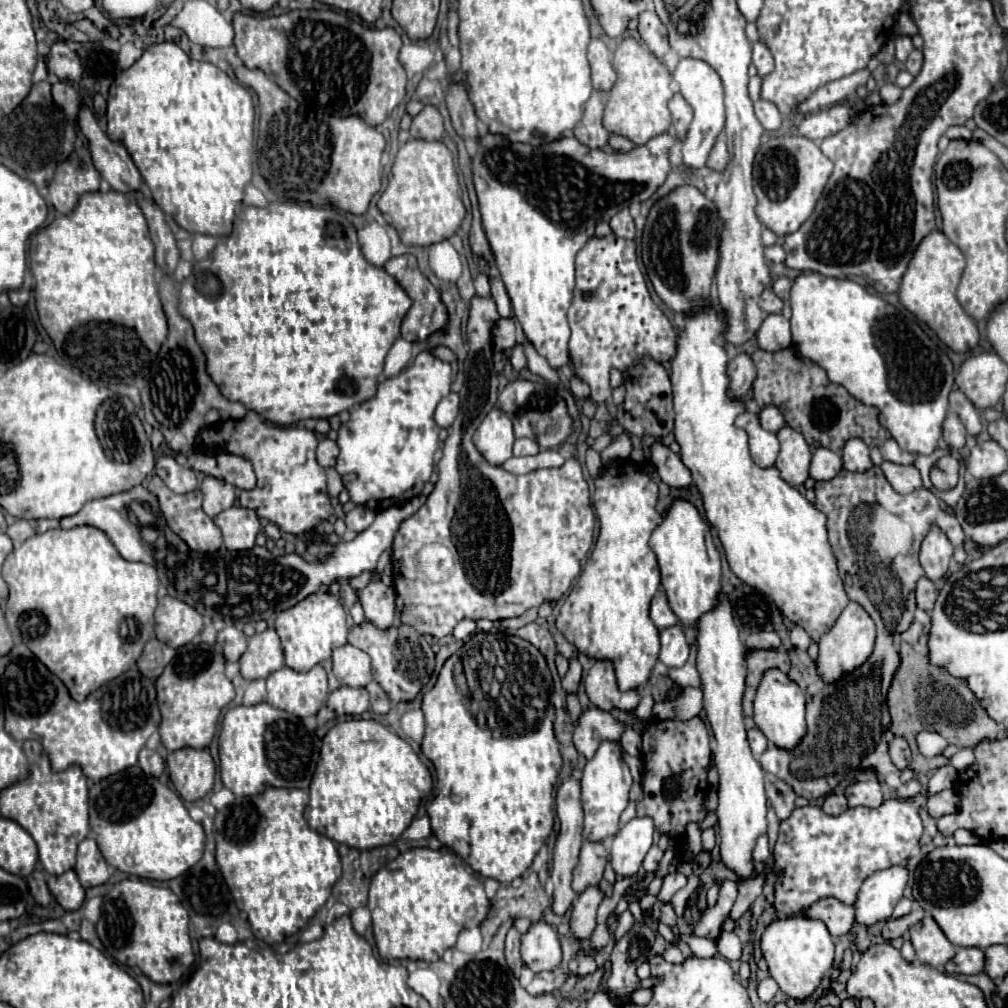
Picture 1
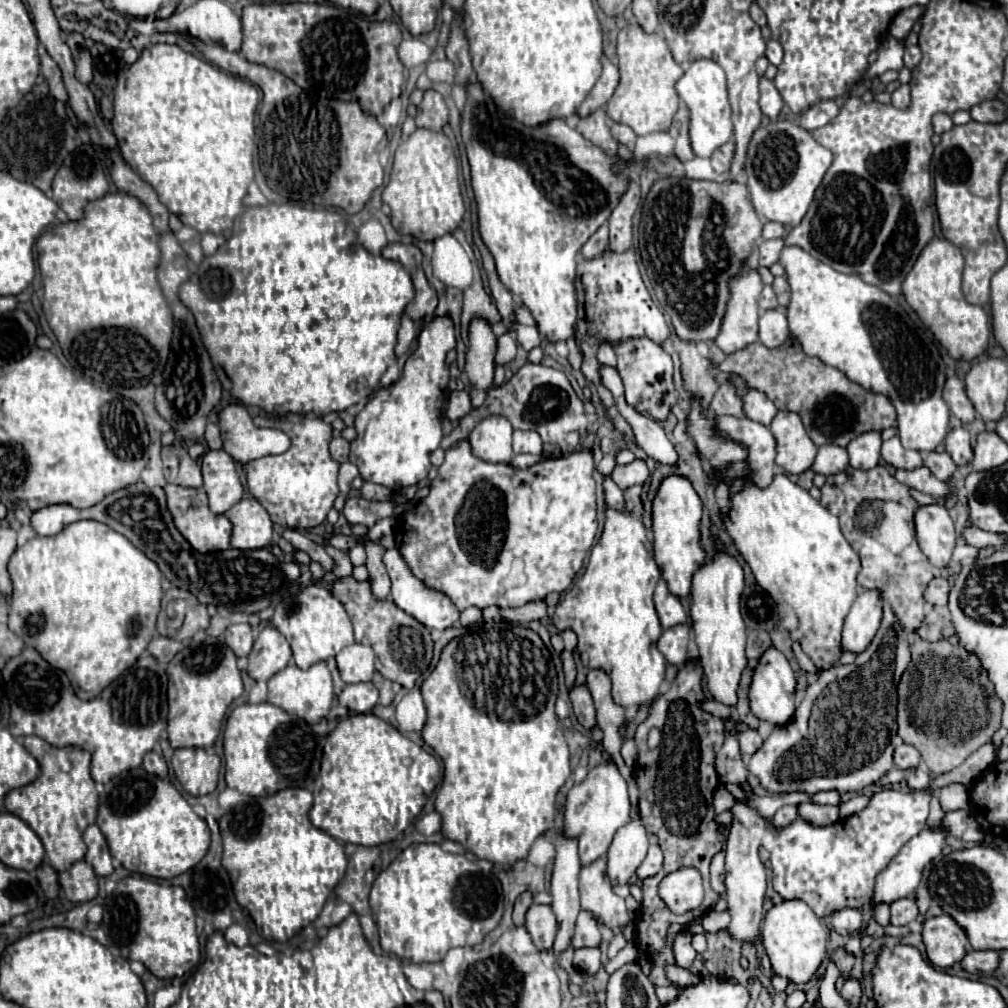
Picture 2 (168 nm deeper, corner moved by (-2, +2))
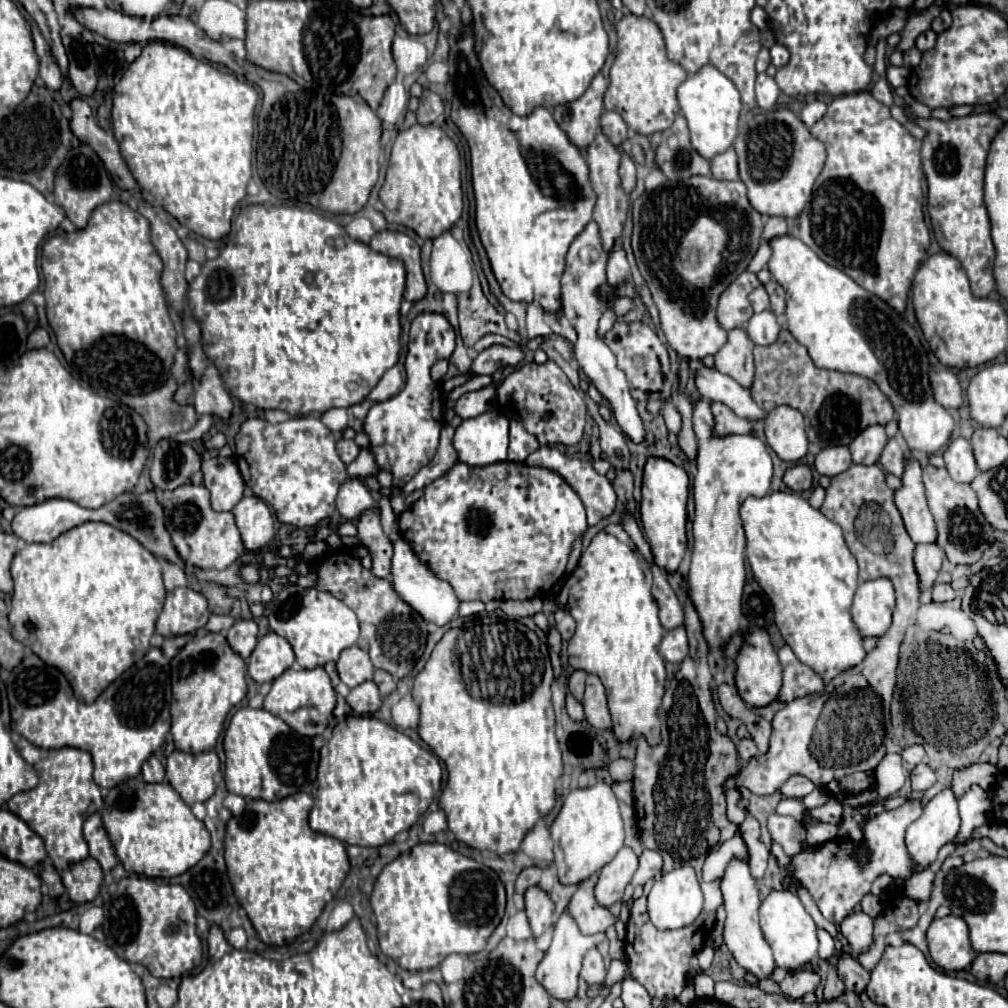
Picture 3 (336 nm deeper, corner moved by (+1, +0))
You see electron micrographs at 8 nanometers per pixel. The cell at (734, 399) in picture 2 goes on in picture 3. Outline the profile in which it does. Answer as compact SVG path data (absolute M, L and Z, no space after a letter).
M713 402L711 408L713 408L713 416L715 416L715 426L713 426L715 436L733 436L733 434L751 432L751 422L735 416L725 404Z

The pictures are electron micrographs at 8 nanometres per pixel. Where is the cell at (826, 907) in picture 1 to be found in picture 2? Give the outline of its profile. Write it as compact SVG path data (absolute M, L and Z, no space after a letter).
M842 908L832 914L832 928L842 936L854 934L860 926L862 926L862 914L856 908Z

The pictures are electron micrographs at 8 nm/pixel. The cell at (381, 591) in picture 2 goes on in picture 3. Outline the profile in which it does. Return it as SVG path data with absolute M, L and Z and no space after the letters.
M379 508L363 510L357 520L359 534L355 538L343 538L347 546L351 544L363 544L369 548L373 556L373 572L379 578L391 576L391 556L393 556L393 542L385 536L381 528L381 512Z

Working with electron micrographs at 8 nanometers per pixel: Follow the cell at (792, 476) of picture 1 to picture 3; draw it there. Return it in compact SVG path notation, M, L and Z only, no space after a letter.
M781 404L765 418L765 436L775 454L785 462L799 462L807 454L807 434L803 414L797 408Z

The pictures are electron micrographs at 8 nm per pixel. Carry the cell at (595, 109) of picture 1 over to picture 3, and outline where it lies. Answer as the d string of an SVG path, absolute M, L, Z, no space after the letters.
M601 132L595 136L593 144L587 148L585 154L587 166L589 166L589 176L591 176L591 186L597 194L597 202L593 208L593 220L599 226L599 234L601 234L601 242L607 254L611 254L615 250L615 246L619 244L621 232L623 232L623 222L629 210L629 196L623 192L621 188L621 180L619 180L619 152L617 148L607 140L607 136L603 136Z

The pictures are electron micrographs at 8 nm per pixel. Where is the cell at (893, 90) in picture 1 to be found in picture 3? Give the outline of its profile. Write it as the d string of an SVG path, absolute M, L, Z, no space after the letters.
M991 112L971 114L965 118L943 120L923 120L915 118L921 128L927 130L921 148L921 164L927 180L927 212L935 238L943 252L955 256L965 268L971 290L979 298L987 298L995 288L993 260L995 248L991 240L991 224L983 204L983 174L989 144L997 130L1005 124Z

